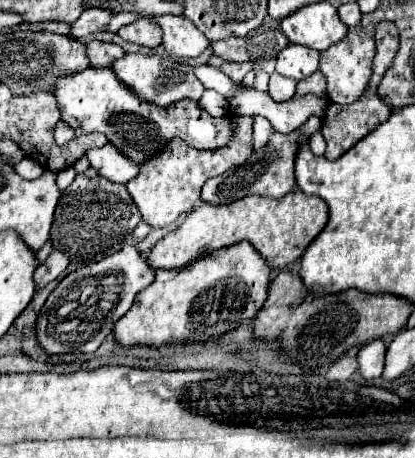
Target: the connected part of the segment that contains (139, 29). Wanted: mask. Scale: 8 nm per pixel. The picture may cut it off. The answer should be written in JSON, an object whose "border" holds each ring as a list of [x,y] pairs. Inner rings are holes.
{"border":[[[143,17],[143,19],[137,19],[135,23],[129,23],[125,27],[119,29],[119,35],[125,39],[125,41],[131,41],[131,43],[137,43],[137,45],[143,45],[143,47],[149,47],[149,49],[155,49],[161,45],[161,39],[163,39],[163,31],[157,23],[153,23],[151,19]]]}

